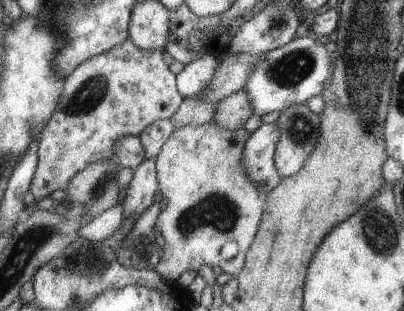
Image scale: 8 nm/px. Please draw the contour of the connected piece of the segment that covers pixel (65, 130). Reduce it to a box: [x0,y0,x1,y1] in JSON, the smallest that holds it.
[30,39,182,200]

